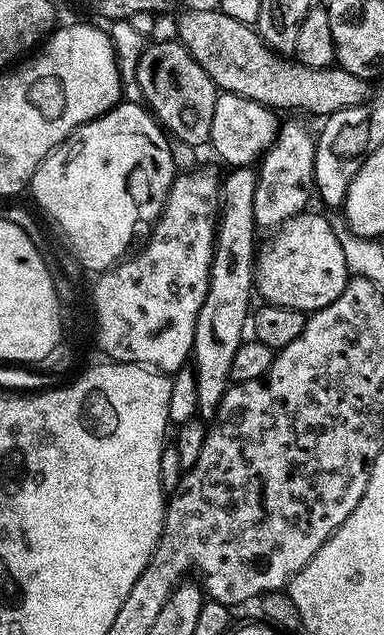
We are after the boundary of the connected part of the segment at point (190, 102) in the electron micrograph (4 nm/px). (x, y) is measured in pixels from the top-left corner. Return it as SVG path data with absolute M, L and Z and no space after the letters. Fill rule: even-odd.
M178 41L172 43L150 44L149 51L155 54L151 67L144 66L143 95L146 106L159 121L160 127L167 132L171 139L180 139L196 149L210 144L213 129L213 105L220 92L215 83L197 65L195 58L190 55L186 47Z

